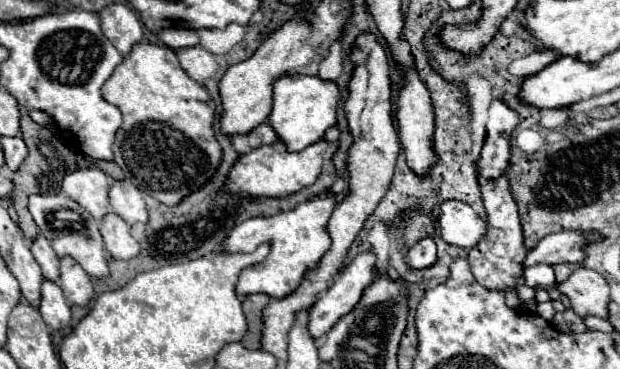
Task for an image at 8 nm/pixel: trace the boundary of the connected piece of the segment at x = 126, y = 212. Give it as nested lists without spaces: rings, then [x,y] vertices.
[[[114,180],[110,186],[110,210],[118,214],[122,220],[132,224],[146,224],[148,222],[148,210],[146,210],[146,198],[143,191],[126,180]]]

